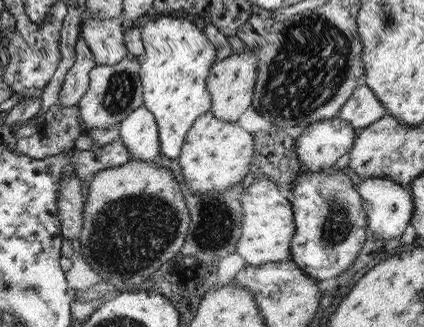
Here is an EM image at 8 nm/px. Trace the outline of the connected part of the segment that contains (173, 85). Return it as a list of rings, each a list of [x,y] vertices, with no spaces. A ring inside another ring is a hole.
[[[153,16],[140,30],[144,47],[138,71],[142,104],[155,118],[161,155],[174,160],[195,119],[210,109],[206,77],[214,62],[215,46],[196,22],[181,16]]]

